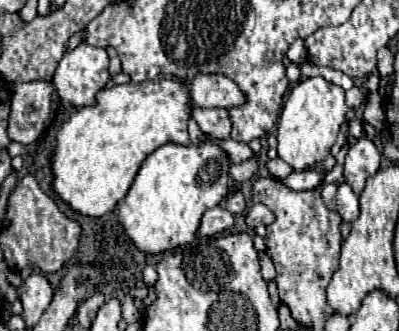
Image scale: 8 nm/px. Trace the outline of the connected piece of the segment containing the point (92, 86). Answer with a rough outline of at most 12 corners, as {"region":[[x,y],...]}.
{"region":[[79,43],[53,83],[61,101],[95,105],[111,79],[105,49]]}

